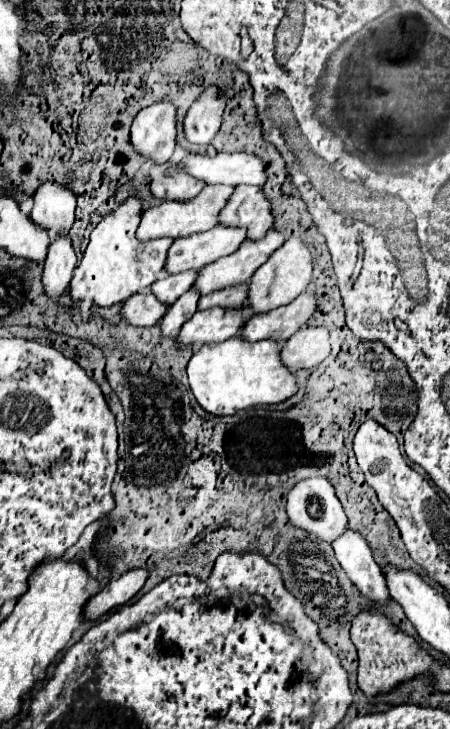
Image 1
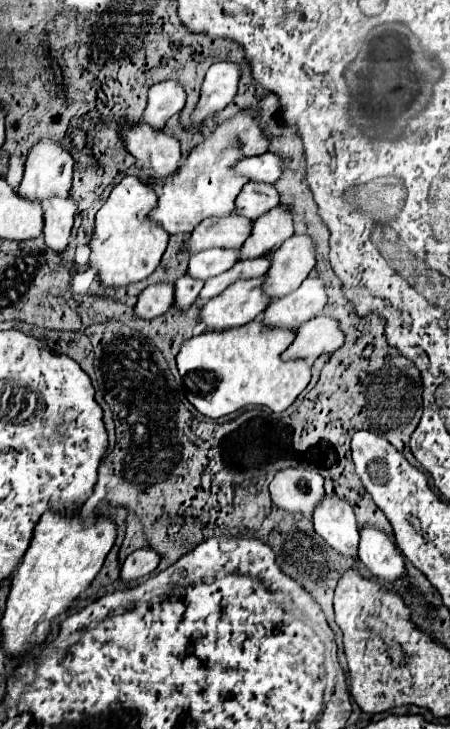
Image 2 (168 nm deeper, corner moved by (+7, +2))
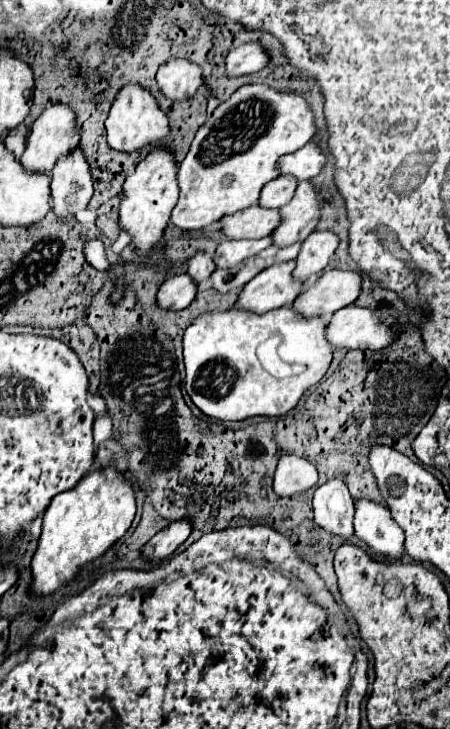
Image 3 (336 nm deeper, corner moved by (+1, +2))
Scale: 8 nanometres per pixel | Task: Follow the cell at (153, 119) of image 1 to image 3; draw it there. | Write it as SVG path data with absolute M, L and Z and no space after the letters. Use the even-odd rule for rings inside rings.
M169 60L159 68L157 84L161 94L173 102L191 100L203 84L201 68L189 60Z

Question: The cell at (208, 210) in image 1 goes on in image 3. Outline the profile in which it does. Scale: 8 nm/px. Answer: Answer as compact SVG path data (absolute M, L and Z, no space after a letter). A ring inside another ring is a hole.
M245 84L241 86L227 102L221 102L211 118L199 128L185 160L179 164L177 172L177 182L181 188L179 202L173 208L171 222L181 228L181 230L201 230L207 228L209 224L217 222L223 214L235 214L243 208L255 206L261 188L279 176L275 164L279 156L289 154L305 146L311 136L315 134L315 124L313 124L313 114L307 106L307 102L297 96L297 94L287 94L287 92L277 92L265 84ZM231 174L233 182L229 186L223 186L221 180L223 176Z

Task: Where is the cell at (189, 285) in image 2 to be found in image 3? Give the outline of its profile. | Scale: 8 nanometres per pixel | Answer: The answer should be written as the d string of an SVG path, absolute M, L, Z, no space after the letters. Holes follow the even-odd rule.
M195 254L191 260L189 260L189 268L187 268L187 274L195 280L195 284L201 284L203 280L207 280L215 270L215 264L211 260L211 256L205 256L205 254Z

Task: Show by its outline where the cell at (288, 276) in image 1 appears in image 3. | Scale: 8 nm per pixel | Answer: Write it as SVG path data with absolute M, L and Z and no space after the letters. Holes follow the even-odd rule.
M329 230L311 232L301 244L299 256L295 260L297 266L293 270L293 278L297 278L297 282L307 282L313 274L321 272L329 264L337 244L339 238Z

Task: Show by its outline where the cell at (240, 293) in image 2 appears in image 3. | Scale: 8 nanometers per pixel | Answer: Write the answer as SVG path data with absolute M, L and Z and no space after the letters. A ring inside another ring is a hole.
M285 262L271 266L251 278L239 292L235 308L265 314L281 306L291 306L301 290L301 284L291 278L295 262Z

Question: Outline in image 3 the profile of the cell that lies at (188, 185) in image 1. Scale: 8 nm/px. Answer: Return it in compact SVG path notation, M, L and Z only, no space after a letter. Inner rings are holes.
M127 84L117 94L105 126L107 126L107 142L109 142L109 146L119 150L119 152L135 152L135 150L143 150L143 148L151 150L157 144L161 144L171 132L167 114L161 112L155 98L147 90L137 86L137 84Z

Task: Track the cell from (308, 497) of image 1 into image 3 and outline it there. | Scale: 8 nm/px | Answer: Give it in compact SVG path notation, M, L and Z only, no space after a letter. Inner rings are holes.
M283 456L275 470L275 492L277 496L293 496L303 494L309 488L315 488L319 474L311 462L299 456Z

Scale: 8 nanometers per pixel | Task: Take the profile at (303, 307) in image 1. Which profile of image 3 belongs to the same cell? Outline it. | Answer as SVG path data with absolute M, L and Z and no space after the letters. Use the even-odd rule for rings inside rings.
M329 270L313 286L305 288L293 302L299 316L317 316L327 320L339 308L353 304L361 290L361 276L355 272Z

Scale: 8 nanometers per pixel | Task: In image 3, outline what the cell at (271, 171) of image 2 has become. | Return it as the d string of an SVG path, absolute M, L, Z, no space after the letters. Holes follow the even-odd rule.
M307 144L301 150L279 158L279 174L281 176L291 174L299 182L311 180L321 172L321 168L325 166L325 160L327 160L325 154L315 144Z

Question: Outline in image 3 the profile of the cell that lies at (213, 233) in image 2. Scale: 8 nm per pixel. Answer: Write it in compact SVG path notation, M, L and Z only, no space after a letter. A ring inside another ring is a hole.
M251 206L239 214L221 218L221 232L229 240L259 240L271 234L279 224L279 210Z

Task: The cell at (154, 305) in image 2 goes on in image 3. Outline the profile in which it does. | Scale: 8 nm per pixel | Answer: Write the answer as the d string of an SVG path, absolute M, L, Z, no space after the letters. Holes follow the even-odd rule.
M175 274L165 278L157 292L157 306L165 310L183 310L187 308L197 294L197 286L189 274Z

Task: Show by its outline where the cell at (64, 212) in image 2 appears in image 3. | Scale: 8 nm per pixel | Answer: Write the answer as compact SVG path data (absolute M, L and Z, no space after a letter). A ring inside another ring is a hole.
M75 148L69 156L59 158L51 172L53 212L59 220L73 218L79 210L87 208L91 196L93 180L89 174L89 164L81 148Z

